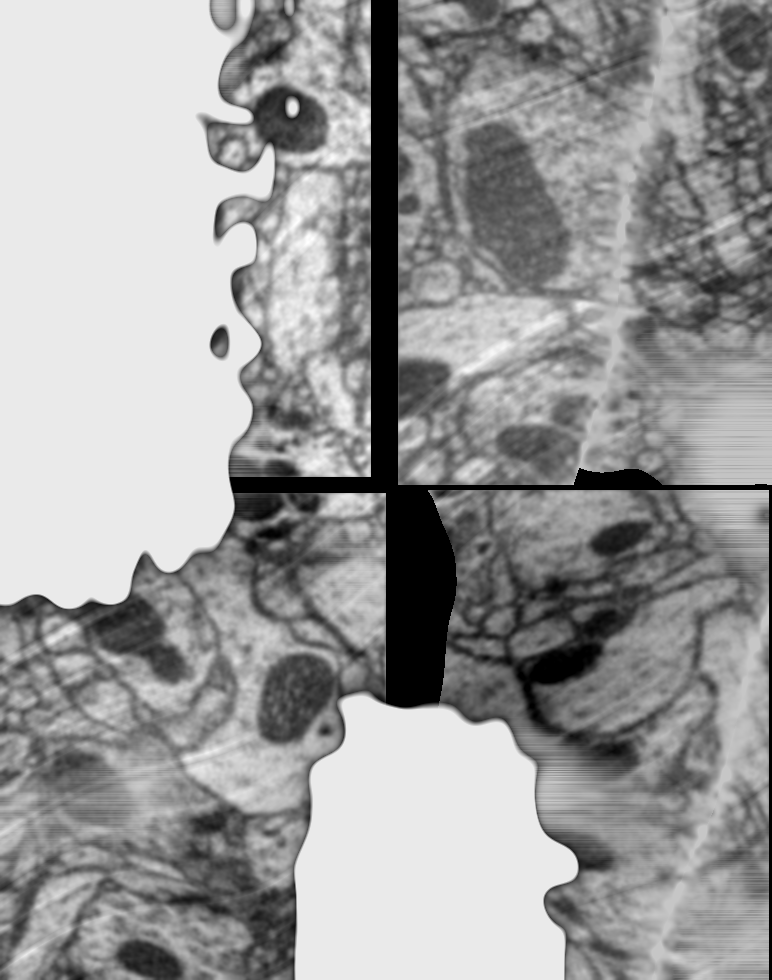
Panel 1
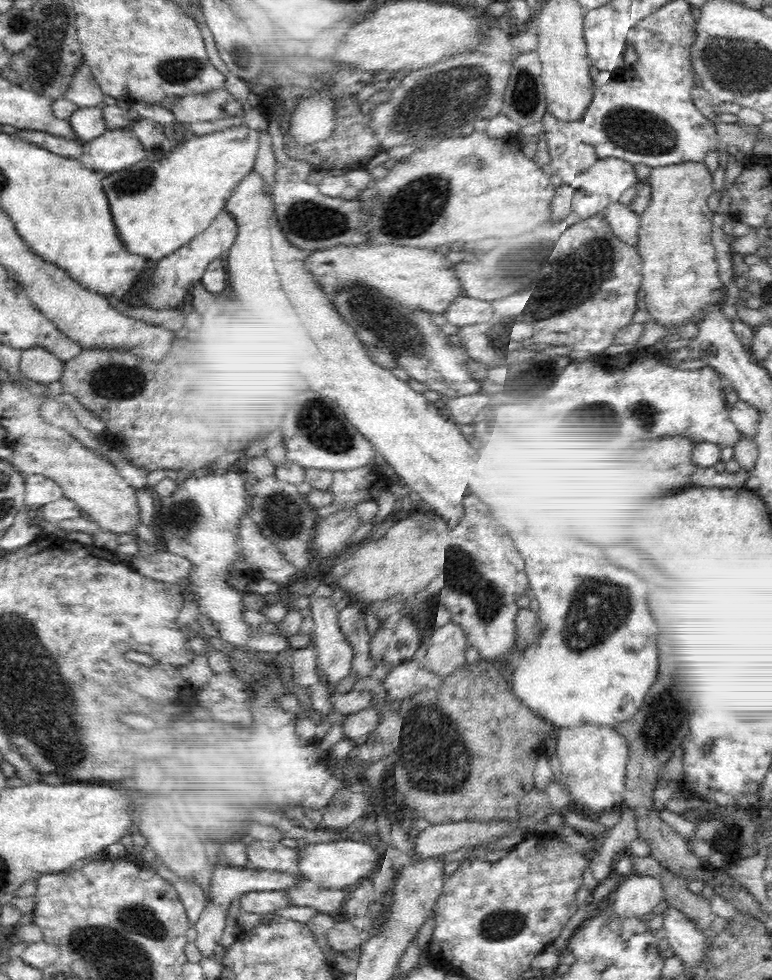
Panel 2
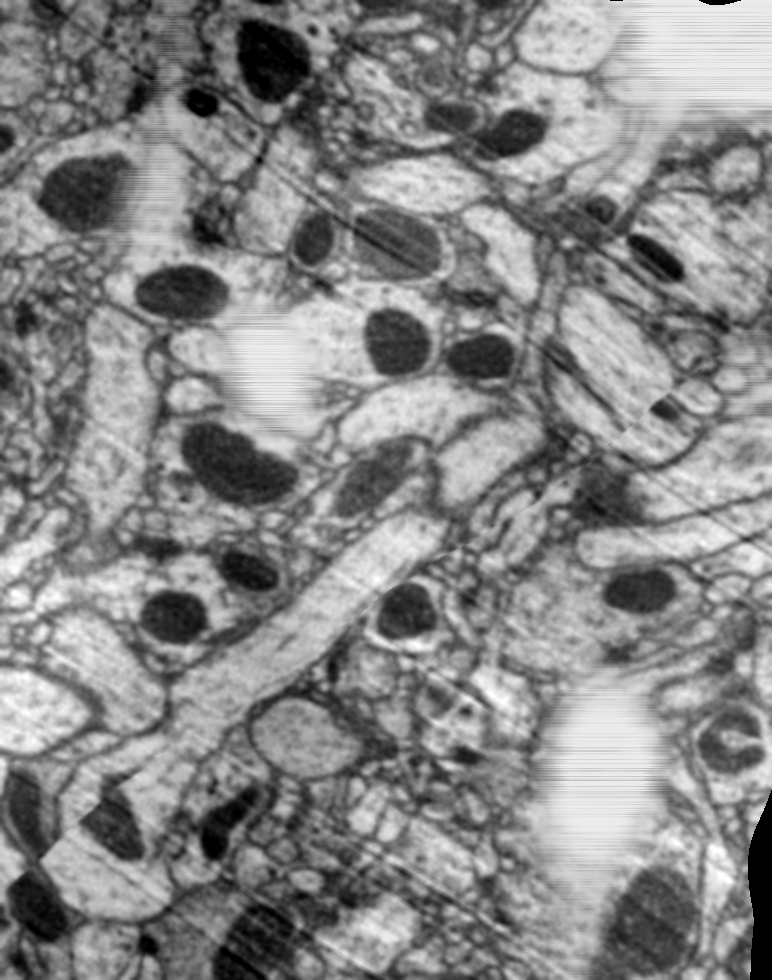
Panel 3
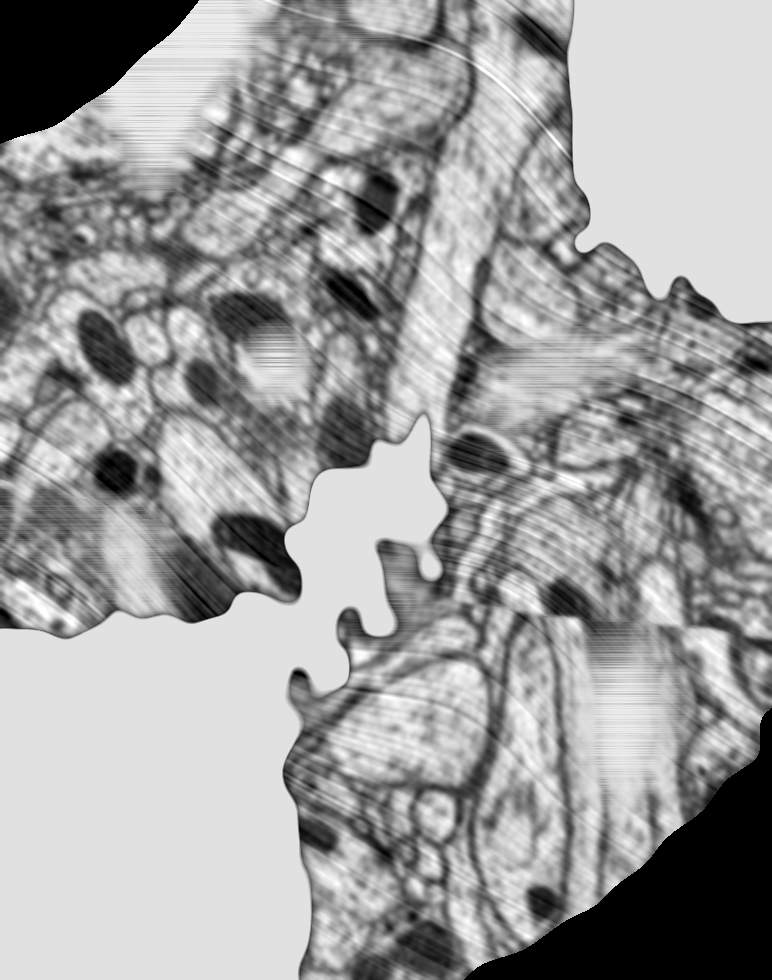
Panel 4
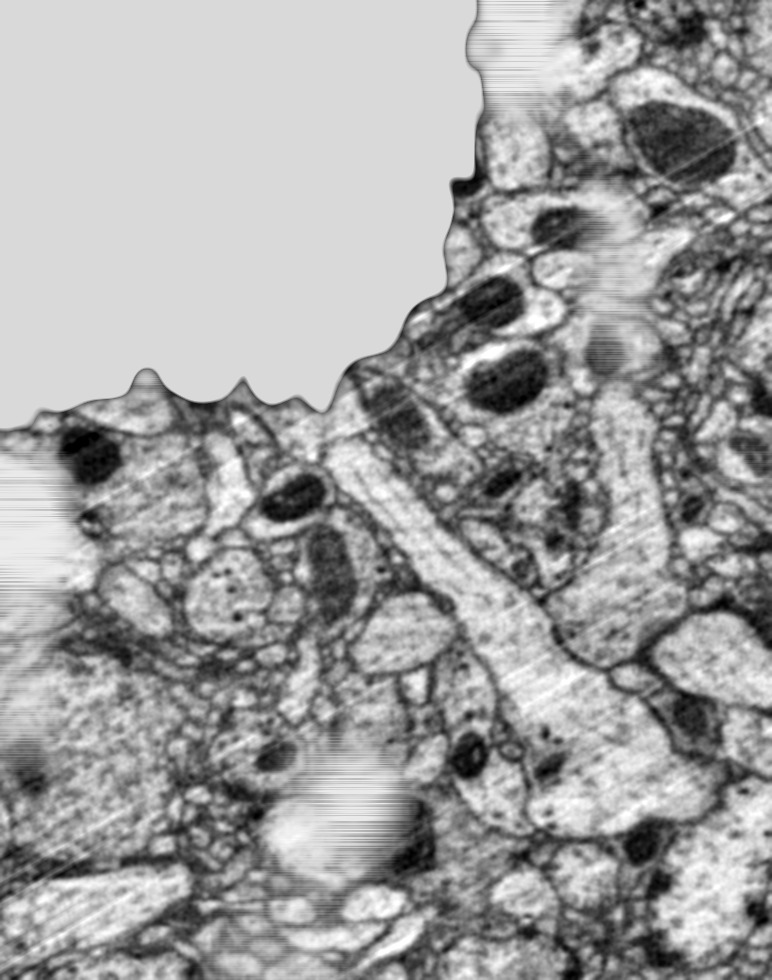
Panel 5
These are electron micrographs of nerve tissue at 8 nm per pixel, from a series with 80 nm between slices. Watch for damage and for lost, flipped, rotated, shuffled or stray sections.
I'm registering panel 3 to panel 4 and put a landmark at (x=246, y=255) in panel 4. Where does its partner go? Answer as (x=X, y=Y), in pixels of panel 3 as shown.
(x=153, y=487)

